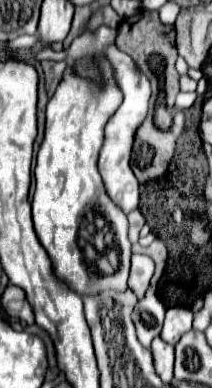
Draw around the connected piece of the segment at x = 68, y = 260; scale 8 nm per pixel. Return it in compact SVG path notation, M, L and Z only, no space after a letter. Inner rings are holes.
M98 55L98 63L102 65L102 75L106 85L98 87L96 83L84 81L70 67L64 73L54 97L46 105L46 125L44 139L36 157L36 191L32 197L32 219L34 229L44 245L46 253L52 261L54 275L66 283L68 289L78 293L80 297L102 291L126 291L128 271L130 271L130 241L128 241L128 219L126 215L110 201L104 191L102 179L98 175L98 153L104 141L104 125L112 117L112 113L122 103L122 93L114 83L110 63L104 55ZM92 211L102 215L118 241L120 249L120 267L114 275L94 275L90 267L84 263L84 253L78 245L78 231L84 215Z

